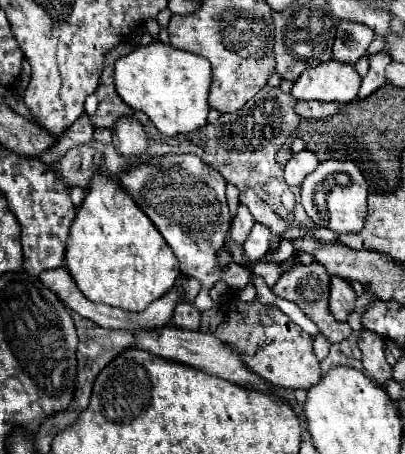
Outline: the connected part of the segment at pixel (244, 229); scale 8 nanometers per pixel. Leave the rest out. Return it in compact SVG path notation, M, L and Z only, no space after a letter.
M240 204L238 212L236 212L236 218L232 222L232 240L236 244L242 244L248 238L252 226L254 226L254 218L252 218L250 210L244 204Z

